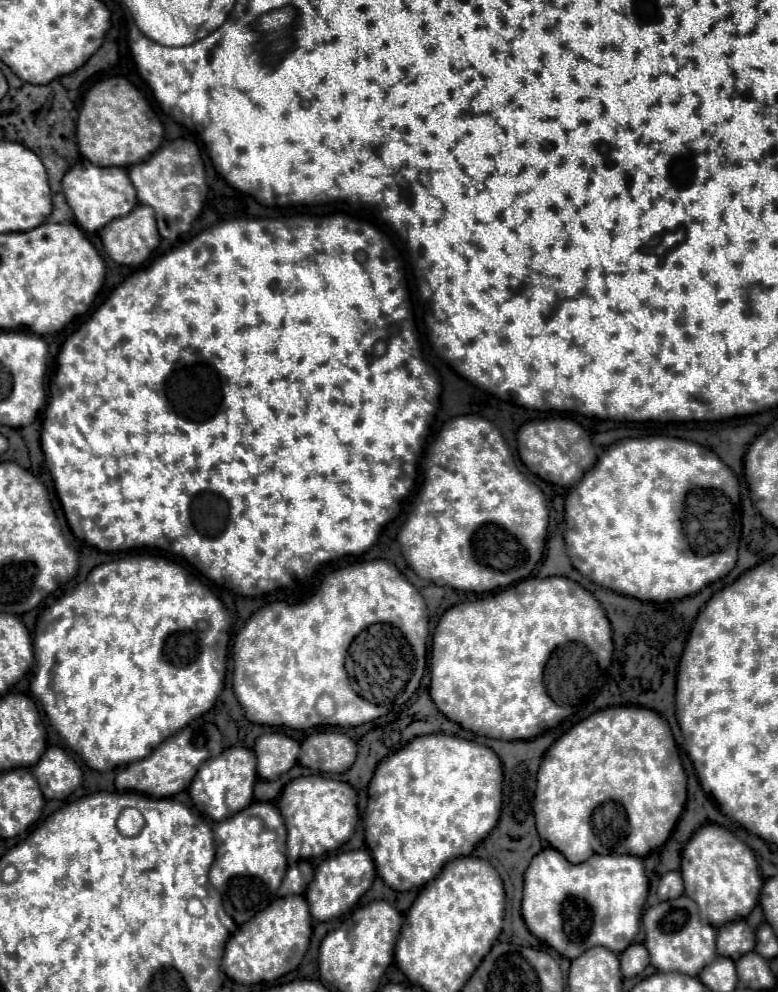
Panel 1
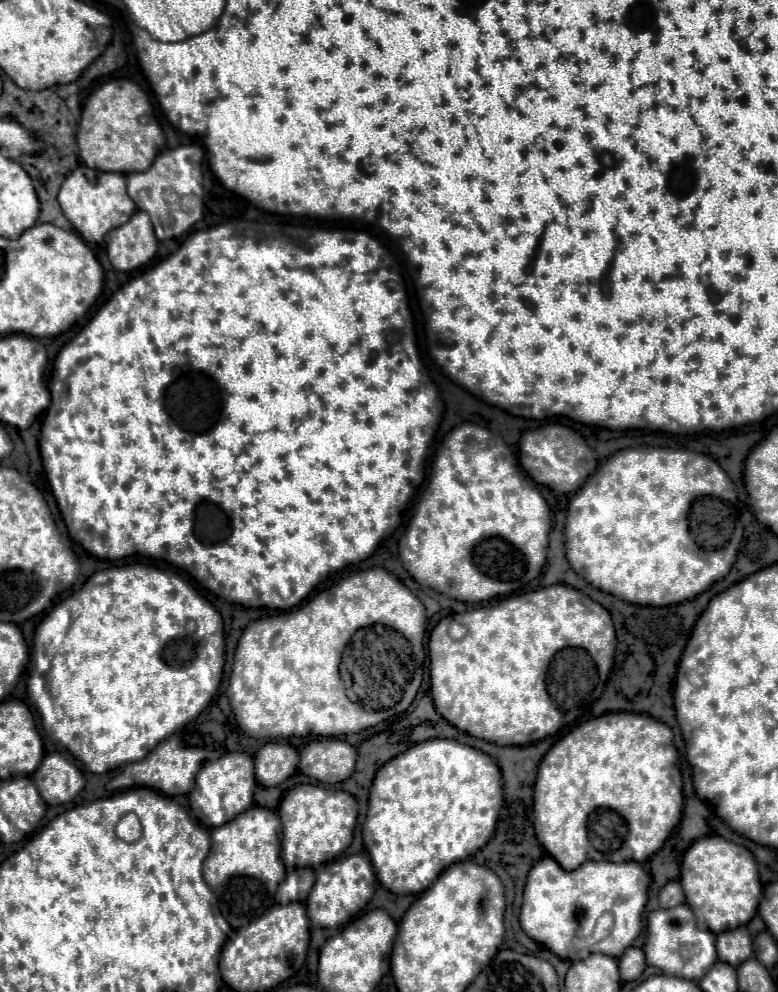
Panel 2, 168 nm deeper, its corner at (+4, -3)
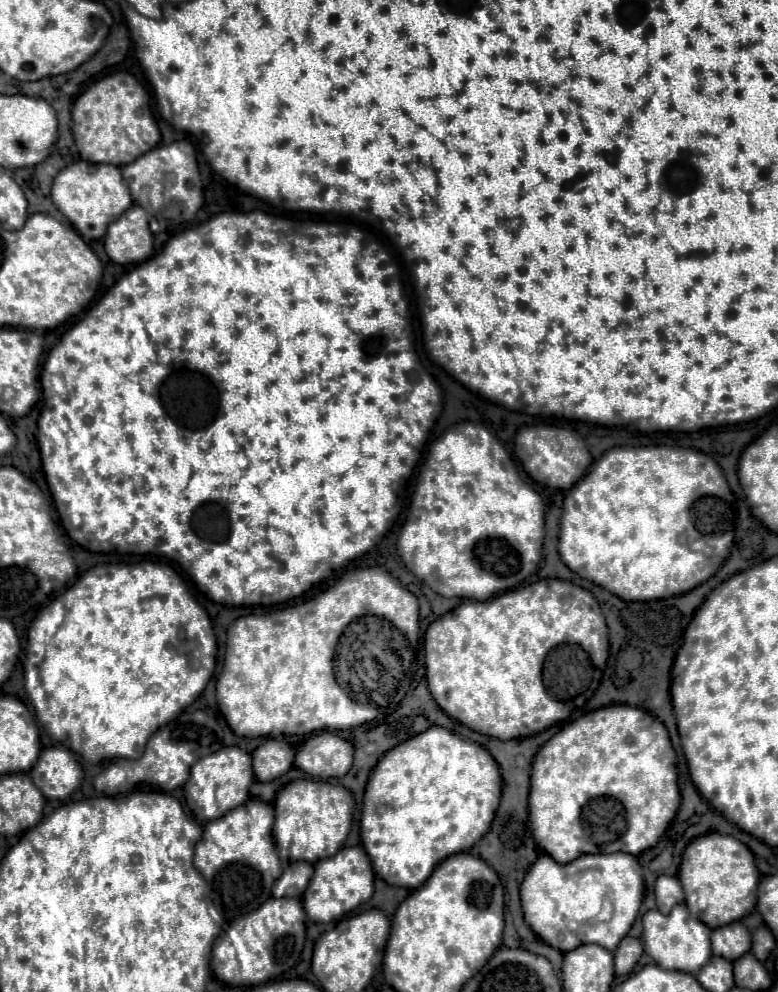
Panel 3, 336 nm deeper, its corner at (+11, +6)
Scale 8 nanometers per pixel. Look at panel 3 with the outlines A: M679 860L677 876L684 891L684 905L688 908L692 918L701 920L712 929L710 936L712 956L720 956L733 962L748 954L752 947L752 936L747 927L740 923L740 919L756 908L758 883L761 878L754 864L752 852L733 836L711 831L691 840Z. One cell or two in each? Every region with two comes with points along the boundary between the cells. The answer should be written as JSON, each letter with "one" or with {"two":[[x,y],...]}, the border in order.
{"A":{"two":[[739,920],[732,920],[712,929]]}}

